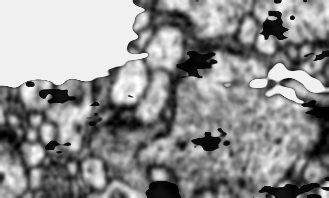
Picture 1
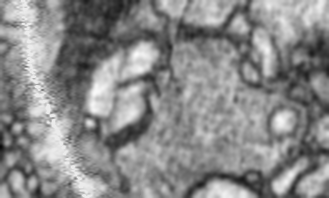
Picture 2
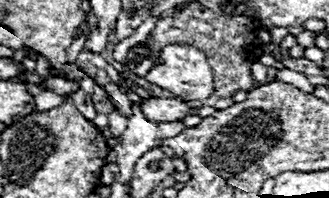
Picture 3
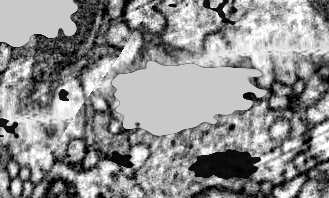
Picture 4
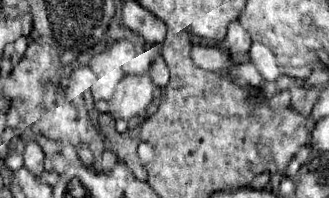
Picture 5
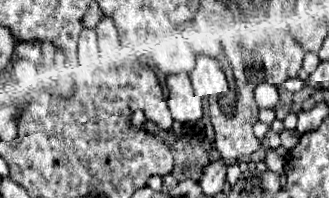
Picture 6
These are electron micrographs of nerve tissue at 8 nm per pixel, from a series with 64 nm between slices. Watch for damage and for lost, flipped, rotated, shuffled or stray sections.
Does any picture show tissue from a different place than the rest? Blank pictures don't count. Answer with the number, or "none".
3

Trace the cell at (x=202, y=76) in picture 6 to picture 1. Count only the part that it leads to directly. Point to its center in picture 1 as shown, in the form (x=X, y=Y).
(x=130, y=82)

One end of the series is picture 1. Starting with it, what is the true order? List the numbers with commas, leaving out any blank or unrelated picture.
1, 6, 2, 4, 5

